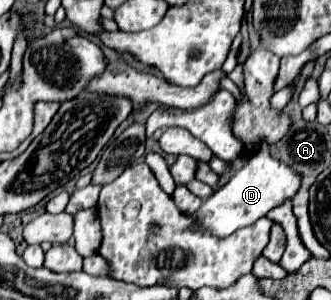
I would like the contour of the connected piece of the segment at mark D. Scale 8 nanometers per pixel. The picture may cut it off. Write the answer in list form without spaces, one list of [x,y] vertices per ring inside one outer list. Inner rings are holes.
[[[263,141],[261,151],[257,155],[253,155],[243,169],[235,171],[235,175],[223,189],[219,189],[213,197],[203,201],[203,207],[195,213],[195,219],[203,229],[211,231],[213,235],[227,237],[227,235],[235,233],[237,229],[255,223],[257,219],[265,217],[271,209],[283,205],[285,201],[289,201],[297,195],[299,185],[301,185],[301,175],[295,173],[283,161],[273,159],[269,155],[269,148],[267,142]]]

